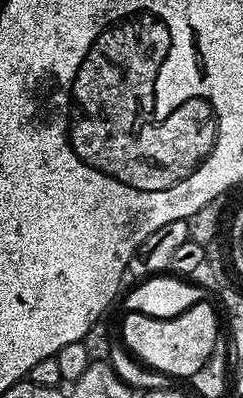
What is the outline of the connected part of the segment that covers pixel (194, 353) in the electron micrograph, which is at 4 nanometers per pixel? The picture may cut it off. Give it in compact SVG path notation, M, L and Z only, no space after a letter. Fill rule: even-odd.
M207 300L197 302L175 318L154 318L153 315L132 312L124 313L122 345L144 367L159 371L175 380L176 378L189 380L193 376L193 372L197 372L197 368L201 368L201 364L205 364L205 360L209 360L216 342L220 341L221 338L221 334L219 334L219 326L221 330L220 315L218 314L219 318L215 315L214 308L208 302Z

